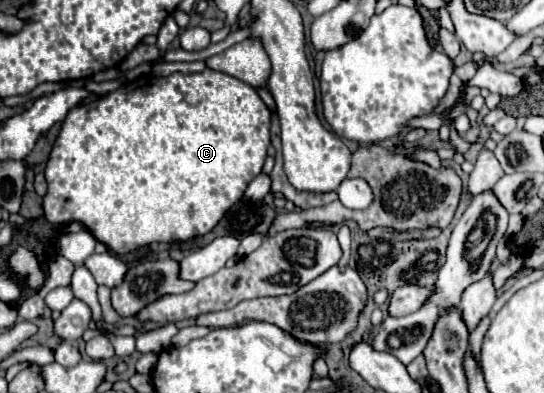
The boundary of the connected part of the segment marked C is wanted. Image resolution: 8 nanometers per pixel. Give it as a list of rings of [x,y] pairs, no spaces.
[[[206,68],[200,74],[170,74],[168,78],[162,78],[162,84],[152,84],[152,88],[122,88],[116,92],[110,92],[90,104],[80,104],[68,112],[68,116],[62,122],[62,130],[52,146],[50,158],[44,168],[44,178],[48,184],[48,190],[42,198],[44,218],[52,222],[54,226],[62,228],[70,222],[80,222],[94,234],[96,240],[106,244],[108,250],[114,254],[128,254],[142,246],[150,246],[154,242],[186,242],[196,236],[208,234],[224,216],[224,212],[236,204],[248,184],[262,172],[264,160],[266,160],[266,148],[270,146],[270,110],[260,100],[256,90],[248,84],[244,84],[238,78],[232,78],[228,74],[216,72]]]

